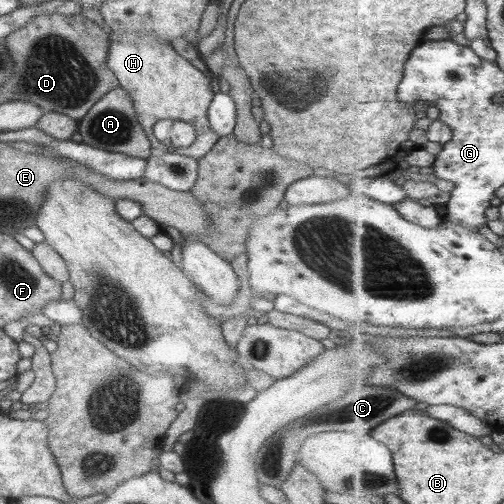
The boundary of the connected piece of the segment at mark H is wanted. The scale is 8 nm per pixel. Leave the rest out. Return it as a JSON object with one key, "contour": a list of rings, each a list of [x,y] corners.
{"contour":[[[122,34],[111,38],[106,66],[117,79],[119,87],[129,93],[127,96],[133,103],[137,123],[141,125],[151,147],[160,152],[171,149],[159,142],[152,132],[155,122],[163,119],[183,120],[193,126],[195,140],[177,150],[181,155],[200,159],[217,142],[220,136],[209,128],[207,122],[207,108],[214,94],[209,85],[210,79],[205,72],[199,72],[195,66],[179,57],[165,39],[150,38],[144,34]]]}

